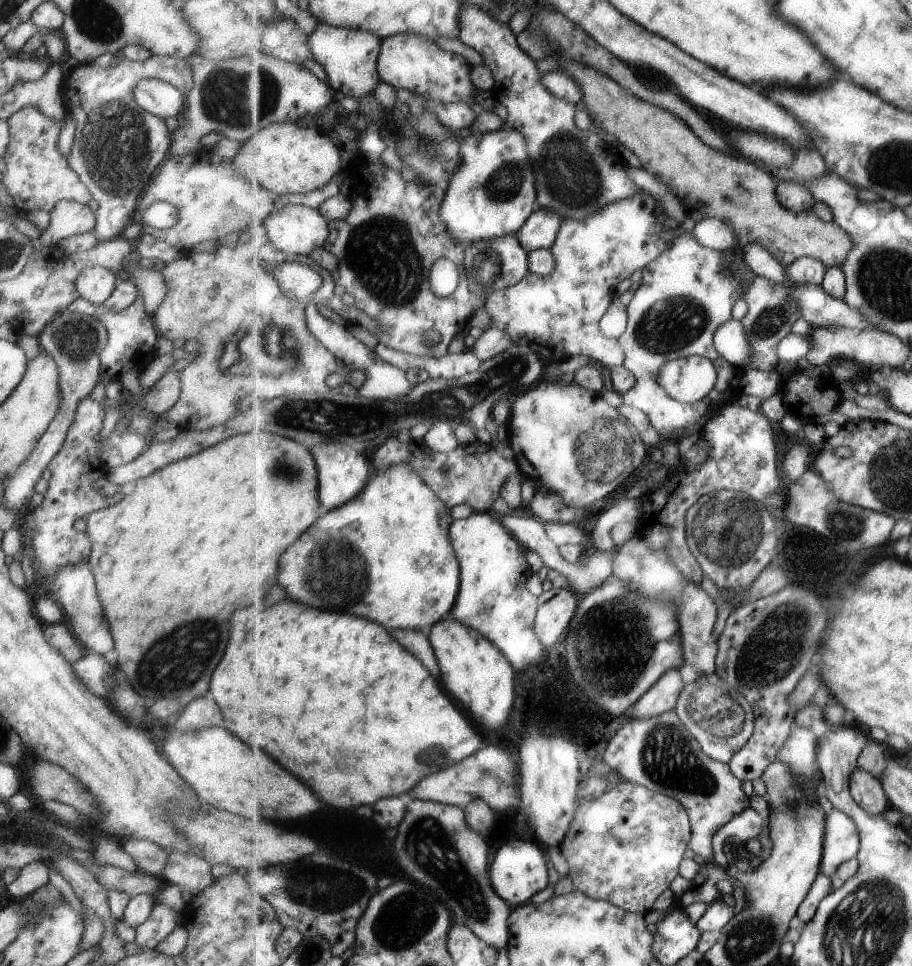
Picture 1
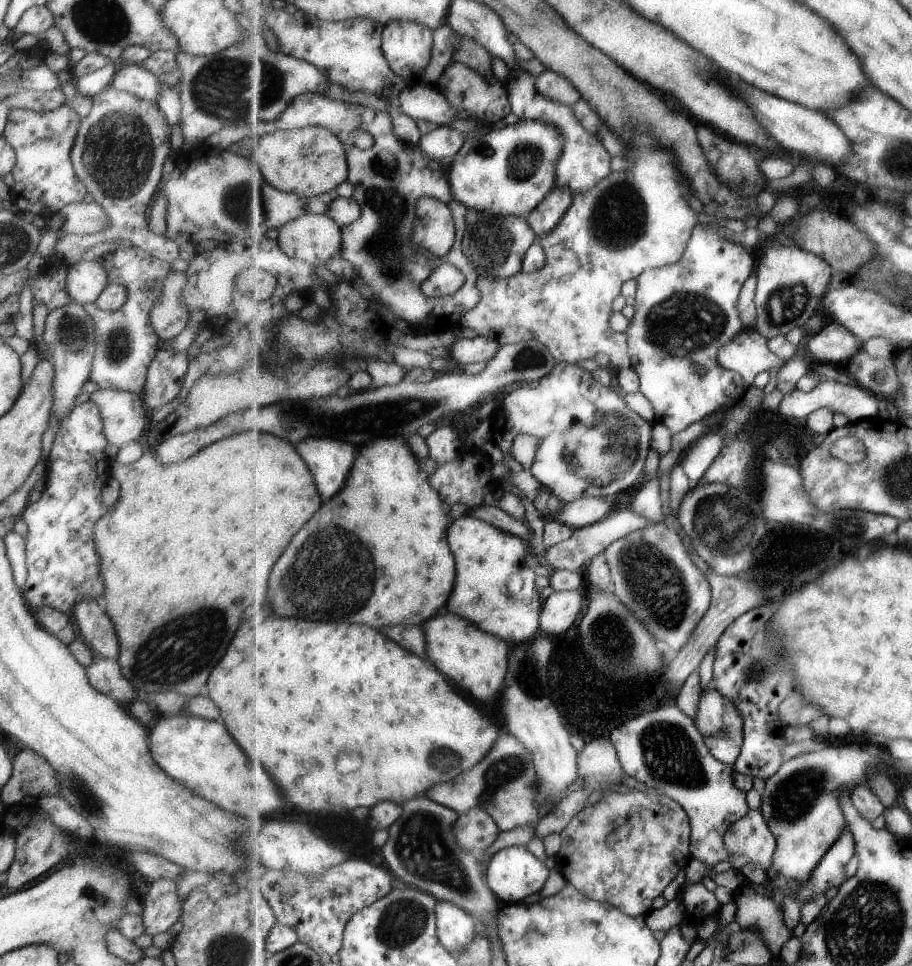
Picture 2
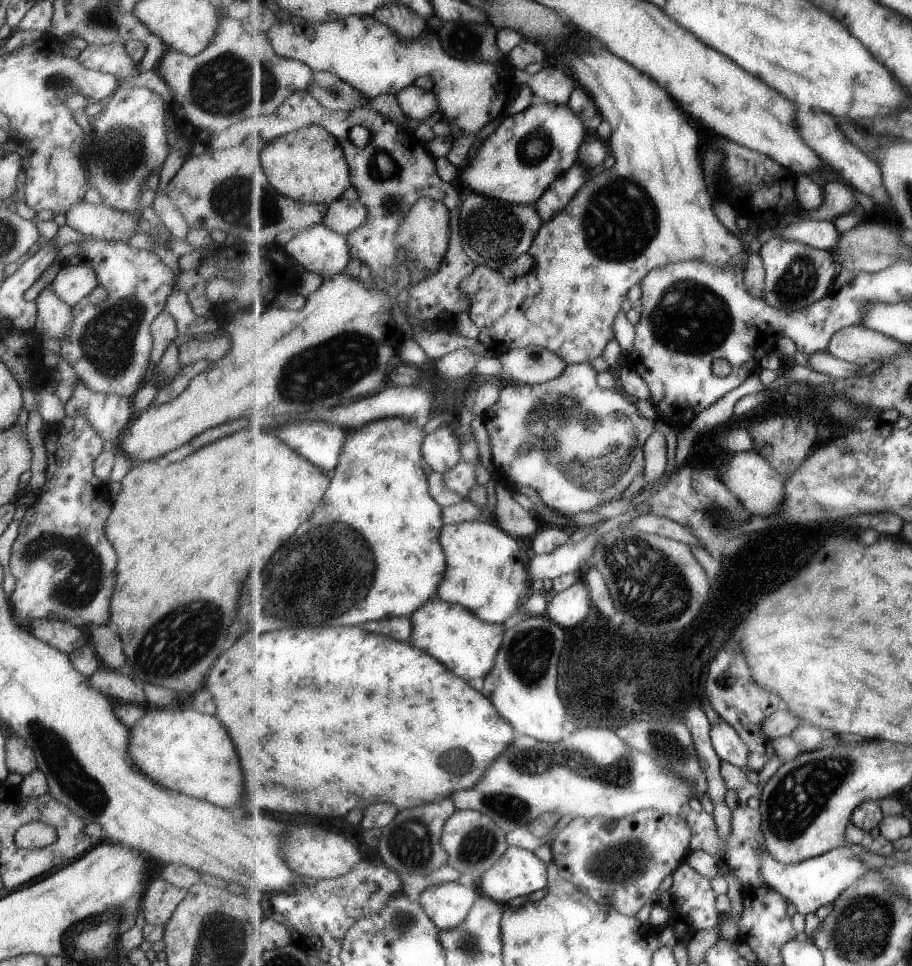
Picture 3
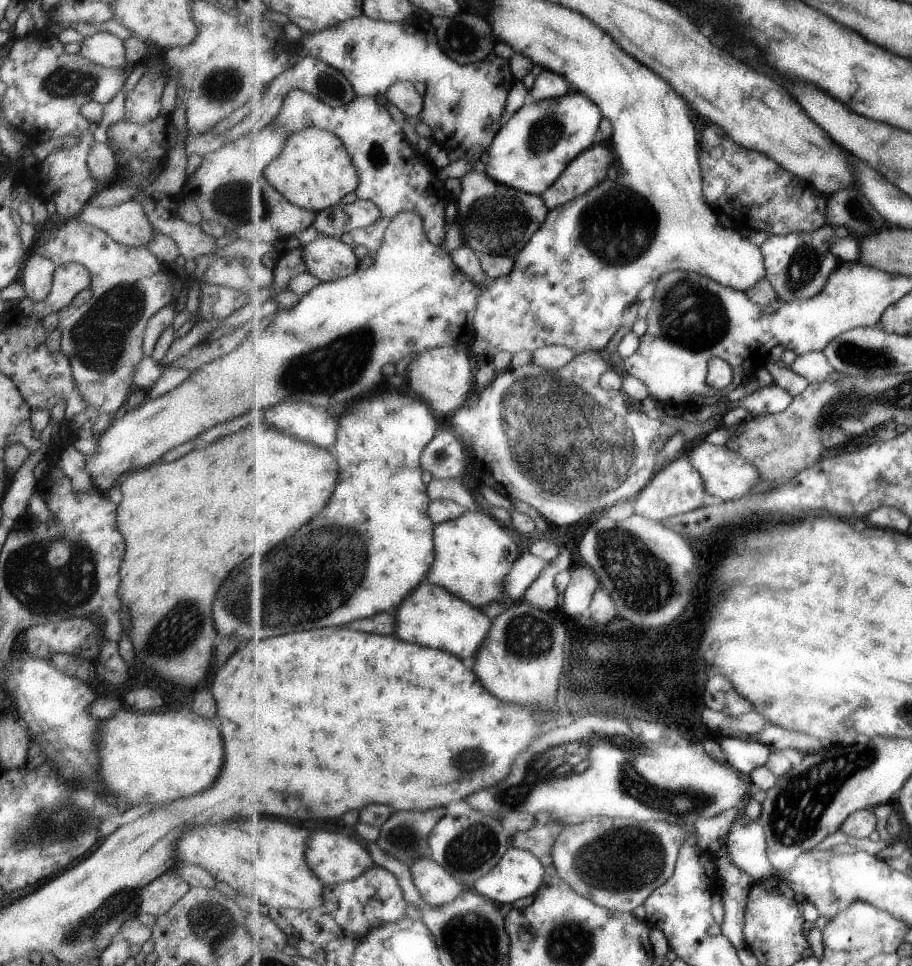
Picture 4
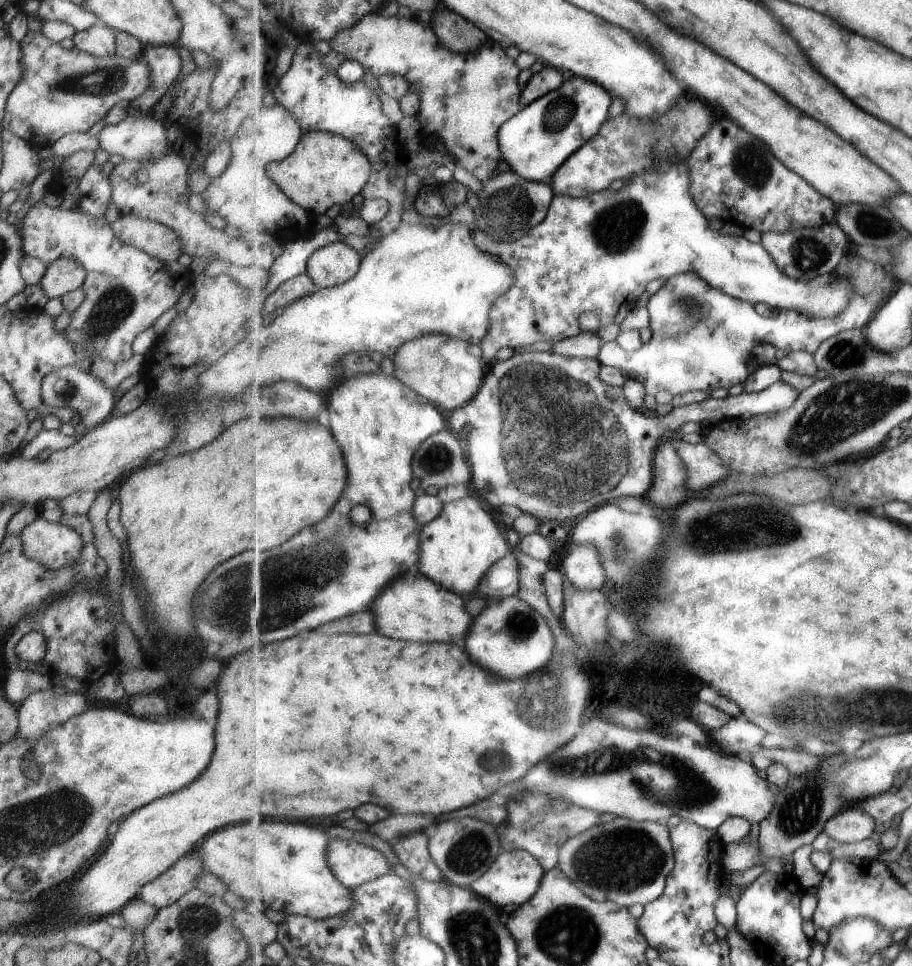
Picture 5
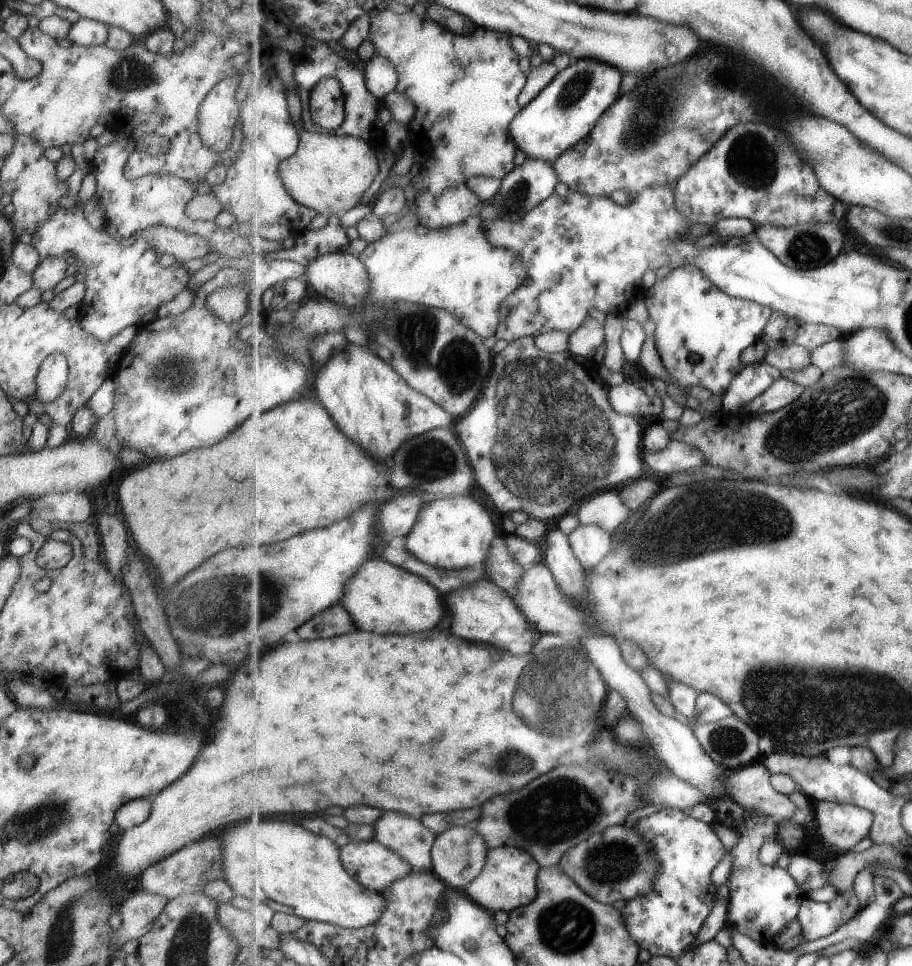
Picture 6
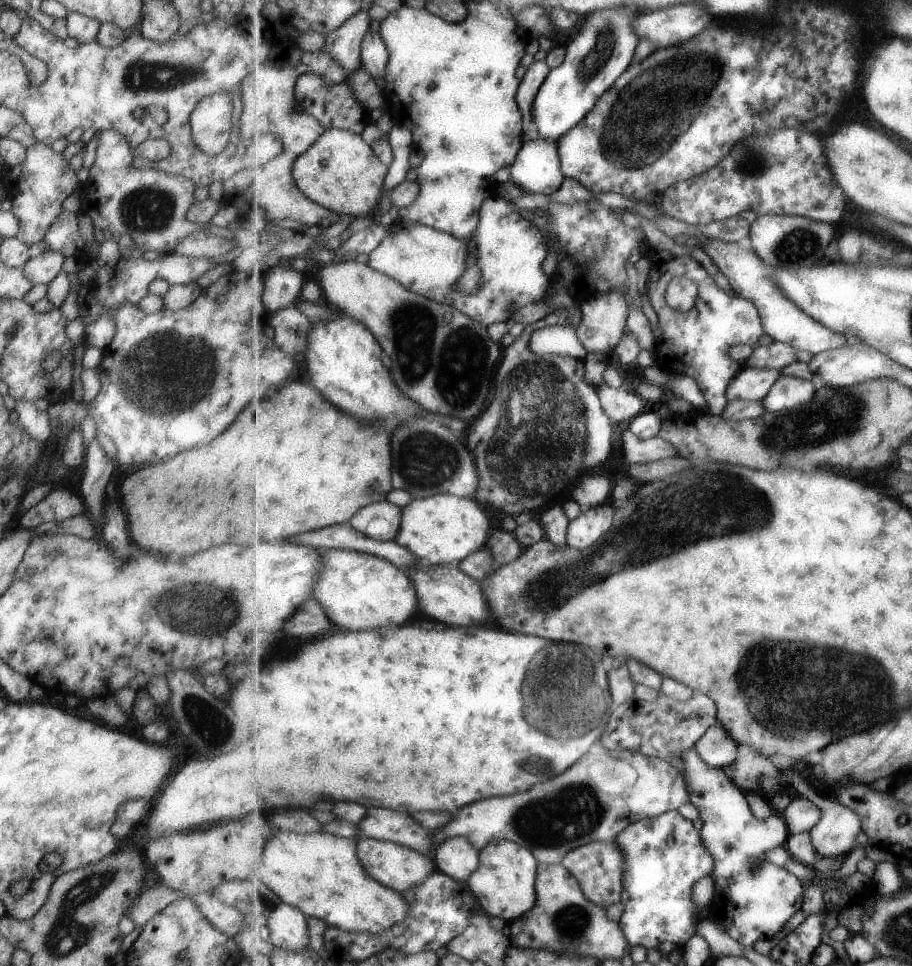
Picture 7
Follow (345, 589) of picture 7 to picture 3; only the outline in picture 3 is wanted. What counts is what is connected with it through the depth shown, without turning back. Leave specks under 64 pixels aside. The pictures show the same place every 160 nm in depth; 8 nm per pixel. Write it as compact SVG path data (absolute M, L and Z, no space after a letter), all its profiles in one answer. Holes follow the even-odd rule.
M435 594L435 598L431 598L431 602L427 602L427 606L423 606L423 610L417 610L415 616L411 616L411 620L413 620L411 644L419 646L419 650L427 650L431 656L439 658L447 668L451 668L455 674L459 674L467 682L471 682L475 678L485 678L494 669L495 657L502 648L503 637L506 633L502 623L484 621L467 607L460 604L451 606L451 602L441 600L437 594Z

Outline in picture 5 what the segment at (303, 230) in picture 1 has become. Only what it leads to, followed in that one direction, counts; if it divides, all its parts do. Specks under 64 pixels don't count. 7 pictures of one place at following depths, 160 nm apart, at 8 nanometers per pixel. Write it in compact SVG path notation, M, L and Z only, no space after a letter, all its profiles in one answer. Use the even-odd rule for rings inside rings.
M339 241L317 249L308 264L307 274L319 288L336 287L359 272L361 259L359 252Z

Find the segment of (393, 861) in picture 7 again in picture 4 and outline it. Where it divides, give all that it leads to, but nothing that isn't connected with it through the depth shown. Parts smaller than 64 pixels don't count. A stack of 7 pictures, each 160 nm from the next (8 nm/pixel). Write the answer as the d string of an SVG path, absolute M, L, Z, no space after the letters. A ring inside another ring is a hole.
M313 832L310 844L307 860L327 885L355 880L376 864L368 848L339 832Z

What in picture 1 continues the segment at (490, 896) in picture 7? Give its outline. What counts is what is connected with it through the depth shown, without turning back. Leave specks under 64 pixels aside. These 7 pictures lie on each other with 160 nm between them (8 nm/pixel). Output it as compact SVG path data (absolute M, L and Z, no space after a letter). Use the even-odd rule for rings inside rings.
M509 838L497 851L494 861L490 864L490 879L496 893L506 900L512 908L531 902L533 896L545 890L550 883L549 862L529 840Z

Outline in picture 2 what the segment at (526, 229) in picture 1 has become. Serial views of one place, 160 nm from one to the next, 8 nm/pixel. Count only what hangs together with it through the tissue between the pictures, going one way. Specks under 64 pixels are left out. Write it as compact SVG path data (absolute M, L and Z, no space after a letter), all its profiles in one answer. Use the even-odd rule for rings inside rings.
M555 187L537 208L528 216L530 225L535 230L538 239L546 236L566 216L566 212L573 204L575 194L570 188Z

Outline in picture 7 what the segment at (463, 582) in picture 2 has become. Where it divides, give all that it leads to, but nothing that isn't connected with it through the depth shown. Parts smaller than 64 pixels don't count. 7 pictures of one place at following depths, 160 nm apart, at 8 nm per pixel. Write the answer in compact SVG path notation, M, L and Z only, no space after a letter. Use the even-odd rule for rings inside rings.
M440 494L413 499L402 508L402 523L396 541L413 551L421 562L460 565L469 554L487 546L491 532L489 518L475 498Z

